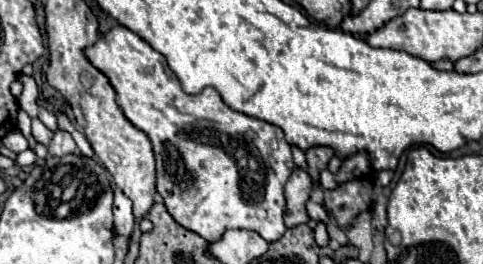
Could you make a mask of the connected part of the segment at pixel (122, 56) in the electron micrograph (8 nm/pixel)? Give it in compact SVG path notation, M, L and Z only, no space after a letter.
M118 25L100 37L86 49L86 57L110 79L124 115L150 137L156 157L156 189L176 223L206 241L218 241L226 229L250 229L260 233L268 243L284 235L284 185L296 165L280 127L230 109L212 87L198 95L184 93L166 59L126 27Z

